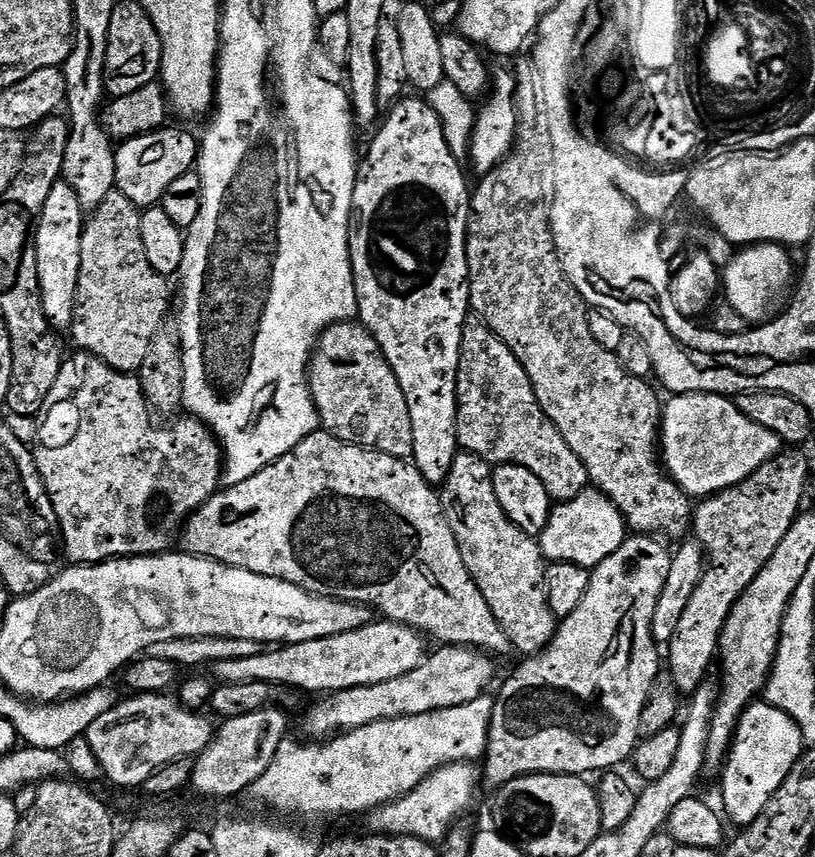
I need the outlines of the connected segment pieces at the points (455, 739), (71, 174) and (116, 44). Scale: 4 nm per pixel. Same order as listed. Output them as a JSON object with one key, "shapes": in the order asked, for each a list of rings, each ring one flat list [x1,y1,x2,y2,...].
{"shapes":[[[485,694,474,698,468,704,462,706,450,706,449,708,439,708,433,712,426,714,418,714,417,716,400,716,396,720,380,720,377,724,371,724,365,728,356,728,352,732,346,732,338,736,333,736,327,742,312,742,309,748,299,748,296,744,284,744,277,750,272,762,267,763,267,769,261,777,257,778,250,787,251,793,266,806,288,814,302,814,304,816,336,816,339,812,364,812,363,814,371,813,373,808,379,808,381,804,386,804,390,800,396,800,404,793,414,790,414,786,418,786,425,780,431,772,437,772,446,764,453,762,464,762,464,752,472,752,472,744,468,744,468,740,472,740,472,736,476,736,476,752,485,755,486,750,480,747,483,744,487,749,488,746,488,727,492,721,492,706,494,703,493,697]],[[84,36,75,37,71,45,68,59,62,65,62,75,66,88,66,108,70,117,71,132,69,134,68,145,64,156,63,179,74,189,79,203,84,203,88,208,96,208,108,196,108,191,113,191,116,182,116,153,113,141,106,136,98,119,98,106,96,110,96,96,92,93,92,88,88,85,88,63,92,60,92,48,88,45,88,40]],[[139,6,116,8,108,20,108,37,104,40,104,88,108,96,115,98,134,94,147,84,153,83,160,74,160,40,150,18]]]}

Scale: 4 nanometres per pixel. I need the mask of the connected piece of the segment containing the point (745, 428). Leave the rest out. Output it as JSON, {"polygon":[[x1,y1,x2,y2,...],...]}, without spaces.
{"polygon":[[673,395,668,404,662,408,662,419,658,429,659,435,664,436,664,464,672,475,672,480,688,496,707,498,724,492,735,484,741,484,747,476,757,472,767,460,777,455,778,437,754,424,746,416,727,412,723,395]]}

